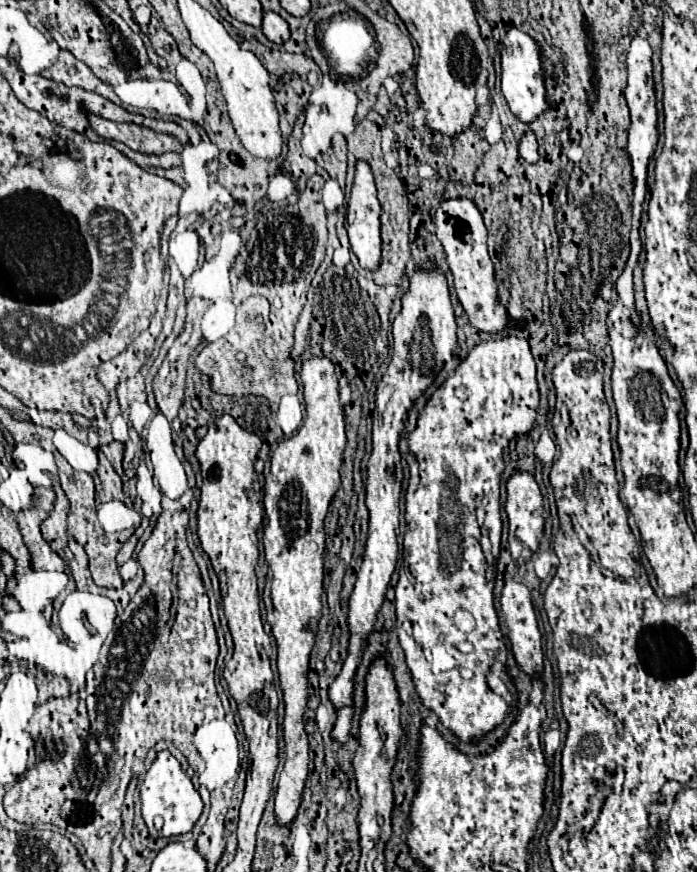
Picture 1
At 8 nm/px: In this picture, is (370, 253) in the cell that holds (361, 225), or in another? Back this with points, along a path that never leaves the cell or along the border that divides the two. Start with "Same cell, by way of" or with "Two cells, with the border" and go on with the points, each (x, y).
Same cell, by way of (367, 239)

